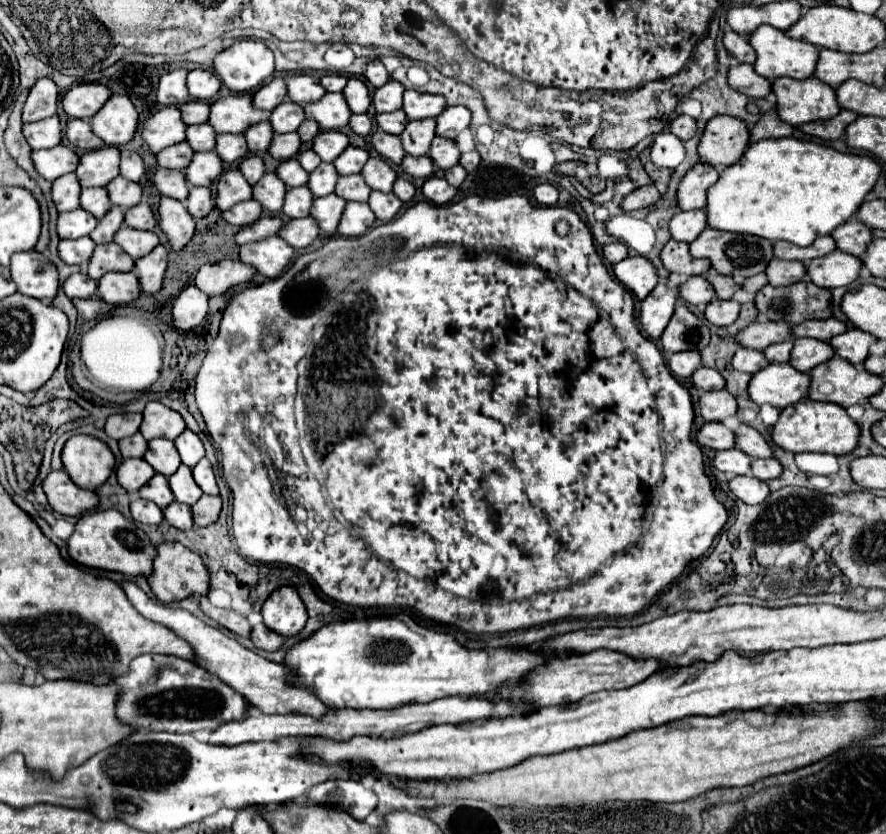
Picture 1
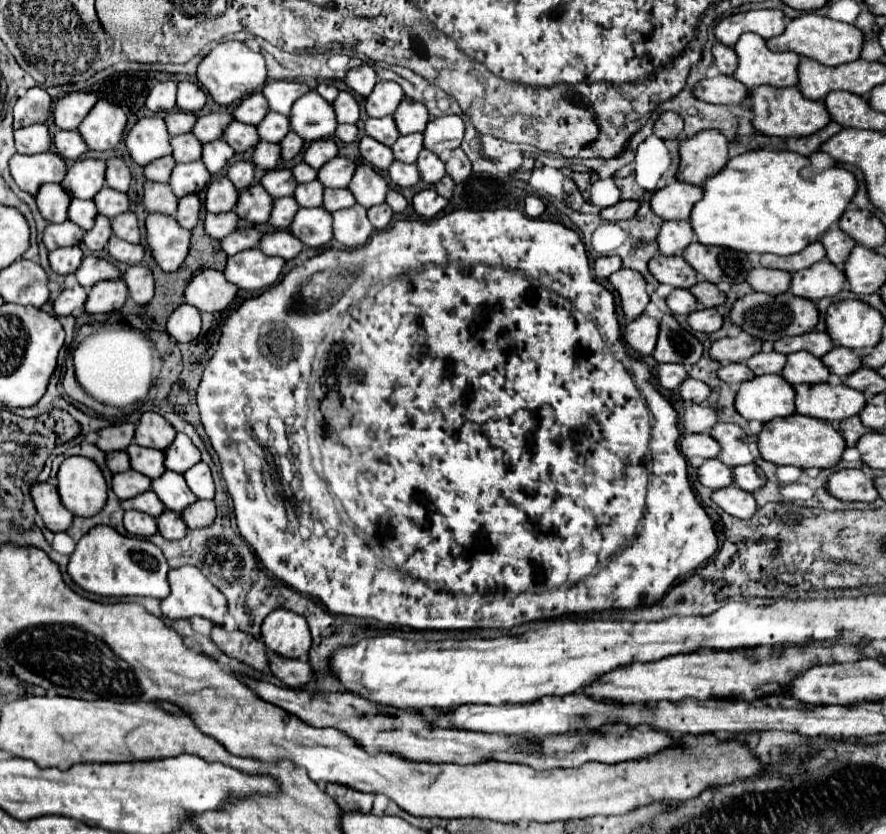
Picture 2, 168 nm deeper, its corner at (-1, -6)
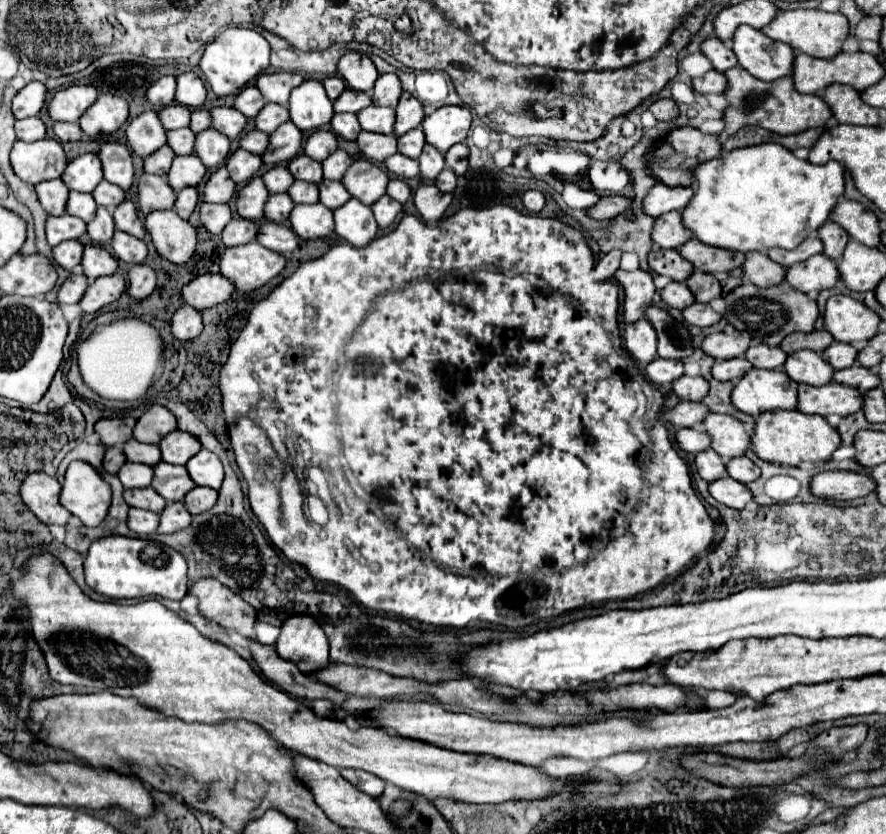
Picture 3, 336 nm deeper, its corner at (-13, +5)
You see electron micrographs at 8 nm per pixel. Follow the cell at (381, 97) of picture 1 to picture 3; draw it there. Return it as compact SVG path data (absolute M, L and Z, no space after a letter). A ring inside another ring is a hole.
M382 74L382 76L378 76L378 80L372 88L372 104L396 108L400 94L402 94L402 88L400 88L398 76L396 74Z

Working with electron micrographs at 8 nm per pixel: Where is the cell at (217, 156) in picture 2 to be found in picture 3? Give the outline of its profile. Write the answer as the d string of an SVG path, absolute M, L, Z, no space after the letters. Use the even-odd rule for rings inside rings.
M208 128L208 130L202 130L196 134L194 154L202 160L202 164L208 170L214 170L220 164L224 164L228 152L230 152L230 140L226 136L222 136L218 130Z

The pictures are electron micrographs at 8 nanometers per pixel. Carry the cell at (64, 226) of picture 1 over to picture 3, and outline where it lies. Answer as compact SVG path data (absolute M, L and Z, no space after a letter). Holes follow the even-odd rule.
M70 214L50 216L46 222L46 240L50 246L56 246L64 240L76 240L86 234L86 222Z

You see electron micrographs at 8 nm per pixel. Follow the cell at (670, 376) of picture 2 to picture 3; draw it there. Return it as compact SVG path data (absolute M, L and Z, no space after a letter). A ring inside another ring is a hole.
M656 358L646 366L646 376L652 384L670 384L684 374L684 364L680 360Z

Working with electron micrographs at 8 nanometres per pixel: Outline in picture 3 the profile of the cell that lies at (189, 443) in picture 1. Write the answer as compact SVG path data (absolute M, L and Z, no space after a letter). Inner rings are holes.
M174 430L168 436L164 436L158 446L160 446L162 462L168 464L186 464L202 448L192 434L180 430Z

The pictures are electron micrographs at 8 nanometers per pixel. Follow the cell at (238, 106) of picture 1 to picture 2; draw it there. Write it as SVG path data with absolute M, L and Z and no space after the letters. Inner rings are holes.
M214 111L208 115L200 115L192 133L202 141L202 143L210 143L222 137L222 133L226 131L226 125L234 119L234 115L230 113L222 113L222 111Z

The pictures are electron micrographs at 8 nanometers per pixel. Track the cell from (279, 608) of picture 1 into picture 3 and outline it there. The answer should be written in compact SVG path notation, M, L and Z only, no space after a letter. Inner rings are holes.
M306 614L288 616L276 644L280 658L290 660L306 676L328 666L328 638L318 622Z

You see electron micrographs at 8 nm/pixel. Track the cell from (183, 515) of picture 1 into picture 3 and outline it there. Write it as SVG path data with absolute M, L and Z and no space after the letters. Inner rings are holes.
M170 502L166 504L166 508L160 514L160 524L156 528L158 534L170 534L170 532L178 532L186 526L190 526L192 516L186 510L186 506L182 502Z

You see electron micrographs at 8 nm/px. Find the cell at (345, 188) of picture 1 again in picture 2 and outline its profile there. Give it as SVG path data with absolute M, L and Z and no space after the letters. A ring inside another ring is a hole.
M326 189L324 193L324 209L328 209L330 213L344 209L344 207L352 207L356 205L354 195L350 195L348 189Z

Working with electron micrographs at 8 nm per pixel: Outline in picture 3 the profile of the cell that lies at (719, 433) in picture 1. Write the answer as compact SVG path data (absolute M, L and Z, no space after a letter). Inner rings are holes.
M680 428L674 434L674 440L680 450L690 454L698 454L710 446L710 438L700 428Z

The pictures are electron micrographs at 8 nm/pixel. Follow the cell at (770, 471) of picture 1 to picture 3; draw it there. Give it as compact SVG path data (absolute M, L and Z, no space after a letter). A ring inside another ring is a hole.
M738 456L726 462L726 474L742 484L754 482L760 476L760 468L746 456Z

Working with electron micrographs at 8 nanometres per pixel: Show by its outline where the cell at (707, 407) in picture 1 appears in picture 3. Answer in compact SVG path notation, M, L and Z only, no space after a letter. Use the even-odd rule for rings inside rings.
M678 402L674 408L664 410L660 420L668 426L672 424L674 428L692 428L694 424L700 424L706 414L708 408L702 402Z

